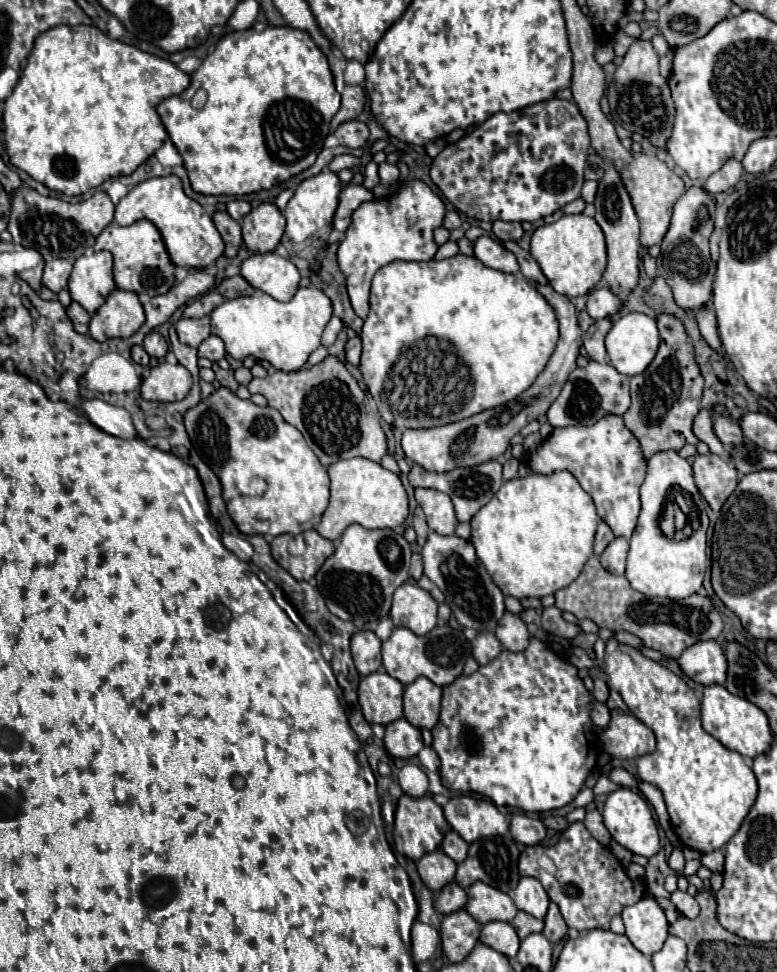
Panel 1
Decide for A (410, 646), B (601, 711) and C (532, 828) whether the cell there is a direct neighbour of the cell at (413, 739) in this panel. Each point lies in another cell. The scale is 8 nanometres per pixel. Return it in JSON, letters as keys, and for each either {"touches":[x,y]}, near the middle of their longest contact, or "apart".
{"A":"apart","B":"apart","C":"apart"}

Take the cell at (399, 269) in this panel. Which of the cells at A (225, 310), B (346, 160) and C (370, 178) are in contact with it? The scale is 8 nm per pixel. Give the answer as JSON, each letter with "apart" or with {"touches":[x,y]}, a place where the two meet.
{"A":"apart","B":"apart","C":"apart"}

